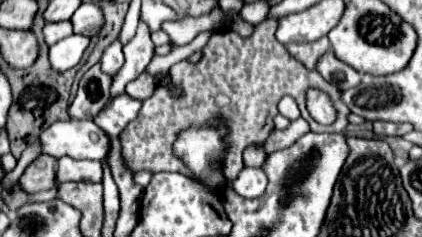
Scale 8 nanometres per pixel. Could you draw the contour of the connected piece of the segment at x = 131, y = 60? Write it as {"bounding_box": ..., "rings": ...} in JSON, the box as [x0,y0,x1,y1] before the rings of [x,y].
{"bounding_box":[110,21,154,97],"rings":[[[142,21],[138,25],[138,31],[132,37],[132,41],[128,45],[124,45],[124,57],[126,57],[126,63],[122,65],[120,73],[112,81],[112,91],[110,91],[112,97],[124,93],[126,83],[136,79],[148,67],[150,59],[154,57],[154,43],[150,39],[148,27]]]}

